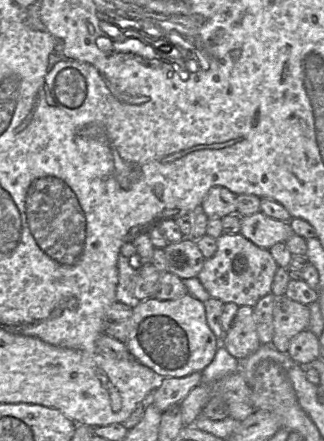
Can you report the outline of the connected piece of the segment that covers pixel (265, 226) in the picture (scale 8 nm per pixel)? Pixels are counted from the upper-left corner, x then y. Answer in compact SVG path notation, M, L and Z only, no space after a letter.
M259 211L241 217L240 234L256 246L269 250L277 243L285 243L294 232L289 222L276 220Z

